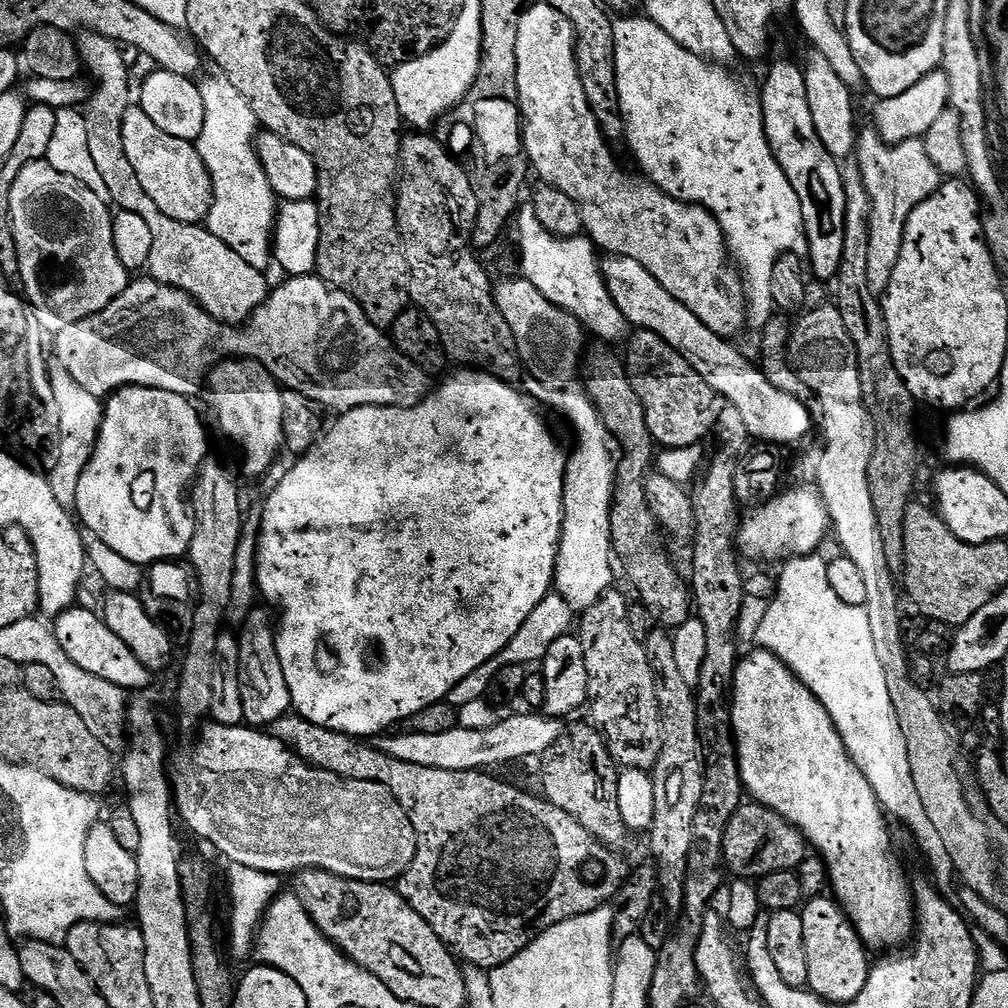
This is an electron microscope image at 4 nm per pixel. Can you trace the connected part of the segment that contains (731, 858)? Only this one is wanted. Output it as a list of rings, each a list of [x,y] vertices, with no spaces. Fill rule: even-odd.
[[[755,802],[741,803],[730,818],[724,839],[724,866],[733,877],[759,881],[766,874],[791,872],[809,855],[810,845],[804,835],[786,818]]]

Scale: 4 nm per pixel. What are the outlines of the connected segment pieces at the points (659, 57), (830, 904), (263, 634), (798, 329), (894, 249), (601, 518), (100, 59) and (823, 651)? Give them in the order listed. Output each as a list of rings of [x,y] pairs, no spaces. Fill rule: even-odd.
[[[620,18],[612,25],[614,30],[614,54],[616,55],[616,81],[618,82],[618,98],[620,99],[620,113],[624,119],[624,140],[632,151],[634,159],[640,163],[639,171],[652,183],[657,184],[662,191],[670,194],[676,200],[683,200],[686,204],[699,204],[712,213],[712,217],[720,223],[724,231],[724,240],[728,243],[728,250],[733,261],[737,260],[739,271],[746,285],[746,295],[750,301],[750,320],[757,326],[763,326],[774,315],[772,303],[772,279],[774,278],[774,262],[782,258],[782,254],[793,252],[802,258],[808,255],[808,239],[804,233],[802,222],[802,202],[798,202],[798,194],[794,194],[794,188],[786,178],[786,174],[780,172],[778,162],[770,150],[770,142],[766,138],[764,129],[764,115],[760,105],[759,95],[755,91],[748,92],[748,88],[740,80],[735,80],[728,73],[727,67],[715,62],[709,62],[700,56],[695,56],[690,50],[678,46],[666,30],[662,30],[654,21],[647,18]]]
[[[831,895],[811,897],[799,909],[802,918],[802,939],[806,941],[806,963],[810,978],[807,991],[818,994],[833,1006],[847,1006],[866,990],[870,971],[869,949],[862,942],[852,919]]]
[[[267,607],[264,608],[256,608],[249,614],[244,624],[244,636],[239,637],[242,708],[245,721],[252,726],[271,726],[289,715],[292,708],[290,686],[286,682],[276,645],[274,616],[271,616],[273,613]]]
[[[832,302],[814,309],[813,312],[807,312],[799,317],[800,321],[795,321],[792,329],[788,346],[792,368],[800,373],[802,381],[810,386],[814,394],[823,399],[852,403],[859,401],[862,397],[862,386],[858,354],[854,350],[850,330],[846,330],[846,322],[842,322],[842,314]]]
[[[861,127],[856,138],[854,159],[862,170],[862,182],[866,182],[866,194],[870,194],[870,255],[868,258],[868,272],[870,290],[878,297],[883,297],[890,286],[890,278],[894,278],[894,268],[898,266],[898,254],[902,254],[902,238],[906,234],[906,222],[910,214],[914,214],[914,206],[926,202],[930,194],[939,190],[942,183],[940,171],[930,162],[930,154],[926,154],[923,139],[907,140],[901,144],[887,144],[875,127]]]
[[[586,395],[566,397],[564,416],[568,419],[569,426],[576,431],[576,449],[568,456],[568,472],[564,476],[564,530],[560,535],[560,552],[556,555],[554,588],[573,610],[585,610],[594,606],[594,602],[598,602],[598,598],[602,598],[602,594],[613,587],[614,553],[611,538],[611,508],[621,449],[619,442],[603,424],[600,411]]]
[[[97,32],[83,33],[79,39],[81,40],[75,41],[74,47],[80,53],[80,63],[86,72],[96,79],[96,88],[94,84],[86,101],[86,107],[83,109],[86,118],[86,139],[90,142],[90,154],[94,158],[94,166],[98,166],[103,180],[106,181],[106,190],[110,190],[111,203],[117,209],[120,207],[122,211],[137,216],[144,223],[143,231],[152,240],[150,258],[146,265],[147,275],[166,286],[190,294],[213,318],[221,320],[224,324],[237,326],[247,324],[248,318],[256,313],[256,309],[268,301],[270,283],[268,284],[267,278],[264,277],[265,273],[261,269],[250,266],[250,262],[245,262],[240,255],[234,254],[234,250],[230,250],[230,246],[226,246],[222,238],[214,238],[214,234],[209,232],[207,227],[178,222],[167,214],[162,214],[162,210],[154,206],[146,190],[142,190],[142,182],[138,182],[138,174],[134,174],[134,166],[130,166],[130,158],[126,158],[126,146],[122,146],[122,118],[126,118],[126,110],[134,100],[133,89],[132,92],[128,89],[128,64],[123,56],[125,53],[121,45],[115,44],[110,38],[99,36]]]
[[[819,555],[793,557],[783,563],[780,576],[777,577],[777,593],[769,601],[768,608],[765,610],[756,630],[756,640],[761,649],[766,652],[772,652],[780,659],[780,661],[791,670],[804,685],[814,694],[814,698],[818,698],[818,702],[822,702],[822,706],[826,706],[826,714],[830,714],[830,718],[834,722],[834,726],[838,730],[838,734],[842,738],[842,742],[846,746],[846,750],[850,754],[852,761],[858,766],[858,770],[862,770],[862,774],[866,778],[866,782],[870,782],[870,786],[874,790],[874,794],[878,798],[880,807],[884,809],[889,817],[894,816],[901,820],[908,827],[908,832],[912,835],[912,840],[916,843],[918,851],[924,855],[924,864],[928,867],[927,875],[933,884],[940,889],[941,892],[951,893],[952,880],[956,876],[956,867],[954,862],[950,862],[950,853],[946,850],[945,844],[942,843],[942,837],[938,834],[934,821],[928,817],[926,806],[922,806],[922,797],[918,794],[918,789],[914,787],[914,774],[910,774],[910,754],[906,754],[906,738],[902,738],[902,726],[898,726],[898,714],[894,710],[894,702],[890,702],[890,689],[886,687],[886,673],[882,671],[882,662],[878,662],[878,650],[874,647],[874,637],[871,635],[871,625],[868,611],[865,607],[850,606],[849,603],[843,602],[835,593],[833,586],[830,584],[829,570],[827,561],[818,558]]]

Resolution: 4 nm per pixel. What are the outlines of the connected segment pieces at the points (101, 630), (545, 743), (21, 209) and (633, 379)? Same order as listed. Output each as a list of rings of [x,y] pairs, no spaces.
[[[73,606],[57,617],[54,622],[56,637],[58,642],[62,642],[62,648],[82,670],[87,670],[89,674],[95,674],[97,678],[106,678],[106,682],[114,682],[114,686],[131,690],[131,688],[144,688],[151,680],[154,680],[153,673],[148,668],[138,662],[130,646],[106,626],[103,615],[91,612],[88,608]]]
[[[543,714],[528,715],[532,716],[504,716],[490,729],[464,729],[457,726],[454,730],[446,730],[446,734],[404,732],[400,736],[385,735],[380,738],[385,740],[377,739],[374,747],[390,758],[398,758],[414,766],[434,766],[434,770],[496,770],[492,768],[508,764],[511,760],[528,760],[531,756],[539,758],[546,750],[550,750],[550,746],[554,746],[554,742],[558,742],[562,735],[559,719]]]
[[[47,159],[30,162],[22,174],[14,178],[8,218],[12,222],[12,237],[20,267],[18,280],[24,283],[22,292],[31,311],[34,316],[36,311],[41,326],[49,328],[49,333],[66,330],[66,326],[74,326],[74,322],[82,322],[82,318],[90,318],[106,310],[106,306],[110,306],[110,302],[128,288],[130,270],[118,258],[118,250],[114,250],[114,238],[118,232],[112,229],[111,211],[109,201],[98,198],[98,194],[82,186],[78,178],[54,170]]]
[[[636,330],[627,341],[627,378],[645,407],[646,426],[661,449],[692,447],[713,435],[722,407],[716,392],[690,366],[678,350],[674,350],[658,334]]]

